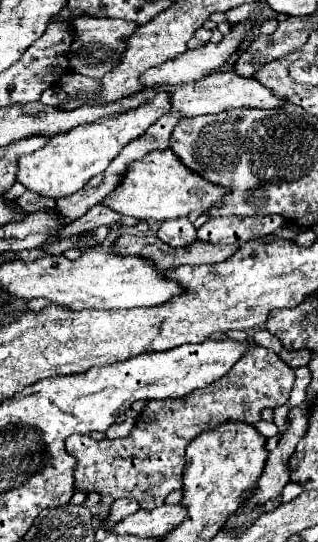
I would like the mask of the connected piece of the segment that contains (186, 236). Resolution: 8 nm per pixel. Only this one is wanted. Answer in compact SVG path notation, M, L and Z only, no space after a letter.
M177 218L177 220L167 220L161 224L161 228L157 230L157 236L169 244L169 246L189 246L191 242L197 240L195 234L195 226L187 220L187 218Z

